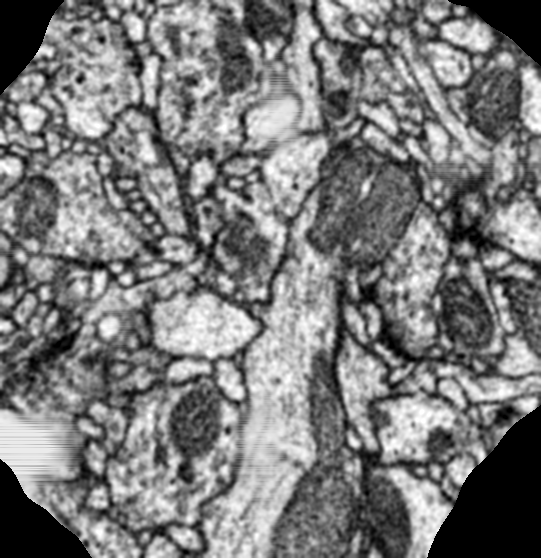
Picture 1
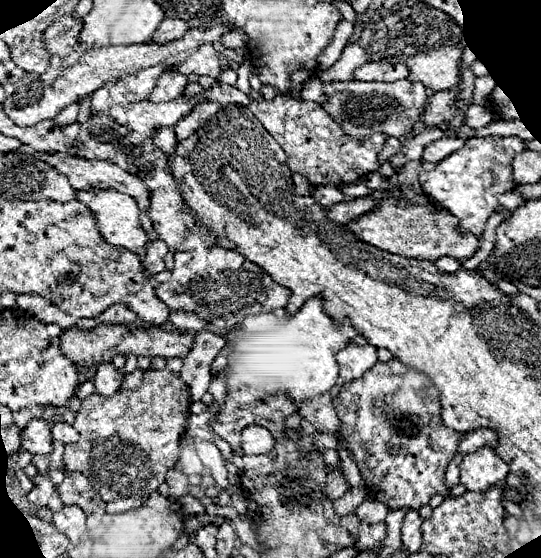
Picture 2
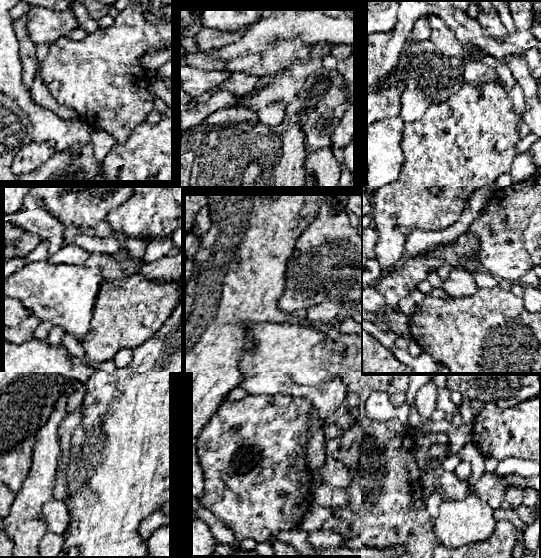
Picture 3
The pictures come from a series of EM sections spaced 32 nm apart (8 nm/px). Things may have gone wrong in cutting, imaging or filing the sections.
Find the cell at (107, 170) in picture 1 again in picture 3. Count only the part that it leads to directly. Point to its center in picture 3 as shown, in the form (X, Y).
(462, 284)

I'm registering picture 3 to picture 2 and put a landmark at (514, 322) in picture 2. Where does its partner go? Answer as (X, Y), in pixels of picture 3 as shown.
(81, 444)

